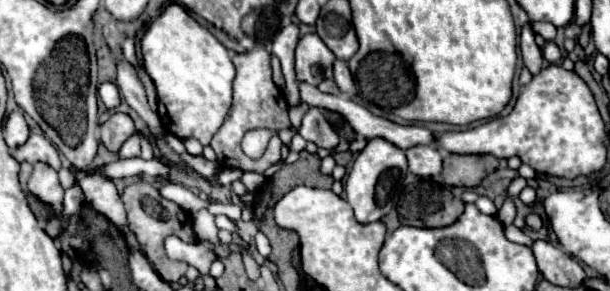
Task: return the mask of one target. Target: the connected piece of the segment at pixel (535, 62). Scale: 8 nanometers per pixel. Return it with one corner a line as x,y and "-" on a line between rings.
523,23
521,27
521,57
523,57
525,67
531,71
531,75
541,71
543,53
535,43
535,33
531,29
531,23

